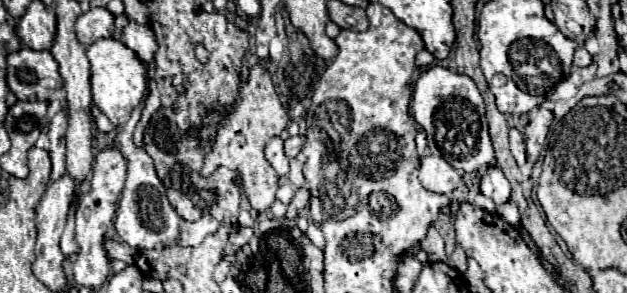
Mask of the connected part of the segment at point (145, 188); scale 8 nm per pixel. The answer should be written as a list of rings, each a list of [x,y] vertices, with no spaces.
[[[140,105],[132,111],[132,117],[128,119],[128,123],[122,129],[118,129],[118,137],[116,137],[116,143],[122,151],[122,155],[126,155],[126,159],[128,159],[128,179],[126,179],[126,185],[124,185],[124,191],[122,191],[122,199],[120,199],[120,205],[118,205],[114,227],[118,231],[118,235],[130,247],[134,247],[136,251],[154,249],[158,245],[164,245],[164,247],[166,245],[198,247],[208,235],[212,235],[218,229],[220,223],[210,213],[202,215],[196,221],[186,221],[174,211],[174,207],[170,205],[170,201],[166,197],[166,189],[156,175],[152,157],[144,149],[136,147],[134,141],[132,141],[132,133],[134,133],[134,127],[140,119],[142,107],[144,105]]]

